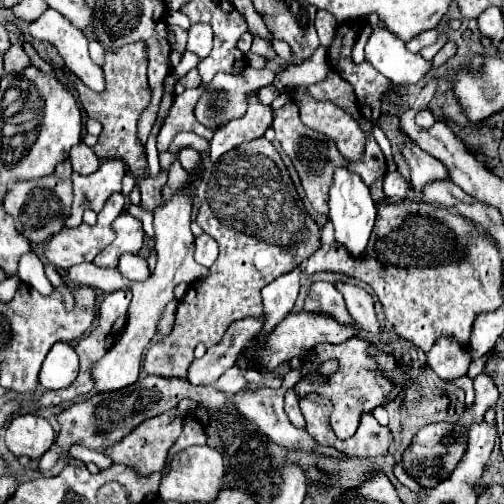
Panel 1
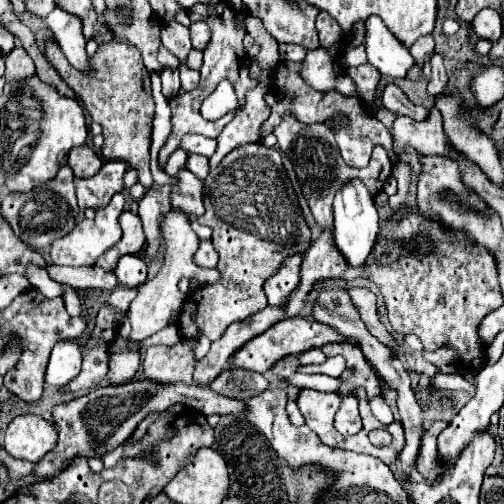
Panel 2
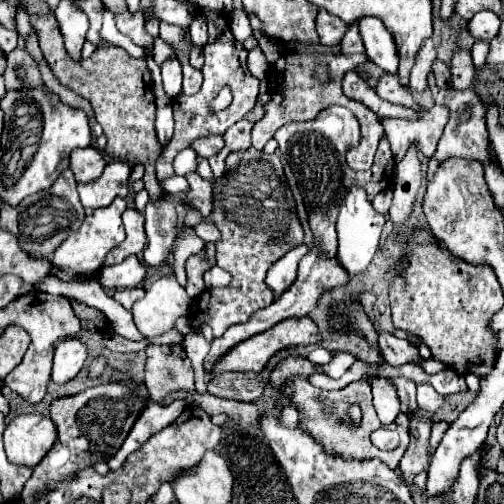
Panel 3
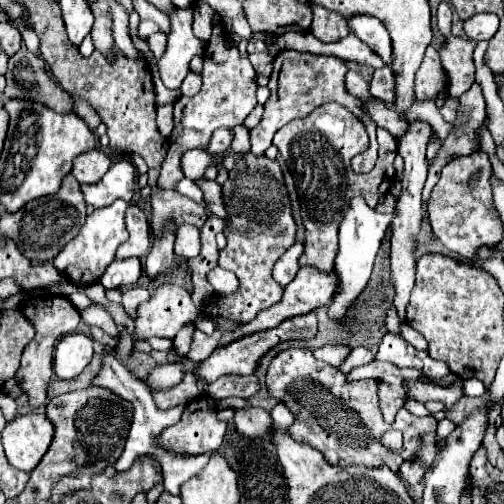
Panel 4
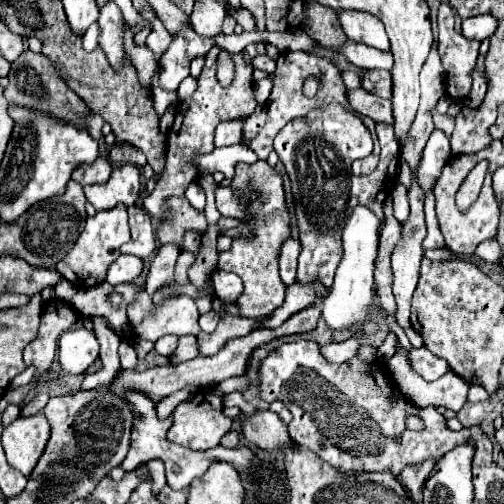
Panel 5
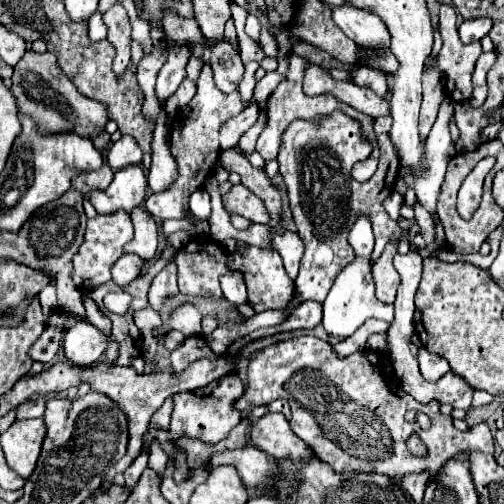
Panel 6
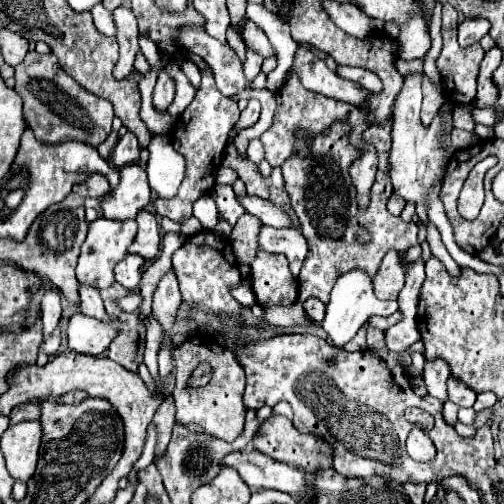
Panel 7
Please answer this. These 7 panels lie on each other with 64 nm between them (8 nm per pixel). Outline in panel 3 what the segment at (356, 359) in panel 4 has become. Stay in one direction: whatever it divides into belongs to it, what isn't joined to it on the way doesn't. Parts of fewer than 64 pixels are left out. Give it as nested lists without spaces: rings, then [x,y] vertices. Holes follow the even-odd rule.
[[[338,354],[330,364],[317,365],[316,372],[332,376],[332,378],[340,378],[354,362],[358,362],[356,354]]]

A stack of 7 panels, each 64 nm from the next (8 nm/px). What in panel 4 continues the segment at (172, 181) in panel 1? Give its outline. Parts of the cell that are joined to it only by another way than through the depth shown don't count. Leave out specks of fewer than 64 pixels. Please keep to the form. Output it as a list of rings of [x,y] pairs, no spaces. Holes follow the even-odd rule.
[[[206,178],[196,180],[196,184],[202,188],[202,192],[204,192],[204,202],[210,204],[212,214],[226,218],[226,216],[228,216],[228,210],[226,210],[226,202],[224,202],[224,196],[222,196],[222,186],[220,186],[218,182],[210,182],[210,180],[206,180]]]

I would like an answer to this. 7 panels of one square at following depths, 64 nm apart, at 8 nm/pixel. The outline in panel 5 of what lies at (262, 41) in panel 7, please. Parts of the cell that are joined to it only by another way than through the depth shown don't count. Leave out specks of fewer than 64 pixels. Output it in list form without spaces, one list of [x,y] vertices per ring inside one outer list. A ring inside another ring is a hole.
[[[228,8],[228,12],[236,18],[236,22],[246,30],[246,32],[252,32],[252,30],[256,30],[256,20],[254,20],[254,16],[248,12],[248,10],[238,10],[238,12],[232,12],[230,8]]]

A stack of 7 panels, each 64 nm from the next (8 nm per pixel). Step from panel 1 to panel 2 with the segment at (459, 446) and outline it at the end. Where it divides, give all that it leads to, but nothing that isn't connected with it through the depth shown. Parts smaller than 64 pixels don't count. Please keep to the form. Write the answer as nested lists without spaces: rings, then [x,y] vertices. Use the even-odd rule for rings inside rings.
[[[434,422],[428,430],[426,430],[426,434],[424,434],[424,438],[422,438],[422,446],[420,446],[420,456],[418,456],[418,472],[426,478],[426,480],[436,480],[442,472],[444,472],[444,468],[440,468],[440,464],[438,464],[438,456],[436,456],[436,438],[438,438],[438,434],[446,428],[448,424],[446,422]]]

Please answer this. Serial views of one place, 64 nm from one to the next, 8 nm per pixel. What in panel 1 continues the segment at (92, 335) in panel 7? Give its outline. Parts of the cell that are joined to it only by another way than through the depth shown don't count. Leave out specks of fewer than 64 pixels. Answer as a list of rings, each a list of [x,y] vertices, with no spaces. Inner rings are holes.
[[[60,342],[54,344],[48,352],[42,370],[40,370],[40,384],[48,390],[60,390],[72,384],[78,376],[78,356],[72,344]]]

